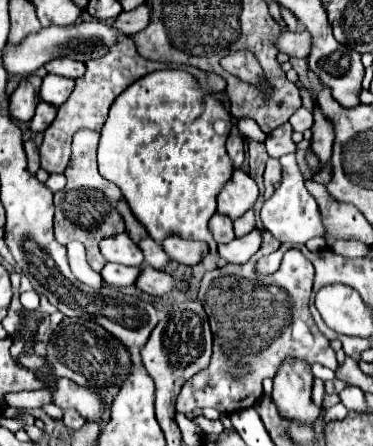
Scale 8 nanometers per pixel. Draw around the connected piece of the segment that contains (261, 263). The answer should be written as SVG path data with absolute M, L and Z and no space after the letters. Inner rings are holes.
M286 243L270 255L263 256L256 264L256 271L258 271L258 273L274 273L274 271L279 268L283 255L289 248L291 248L291 245L289 246L289 244Z

